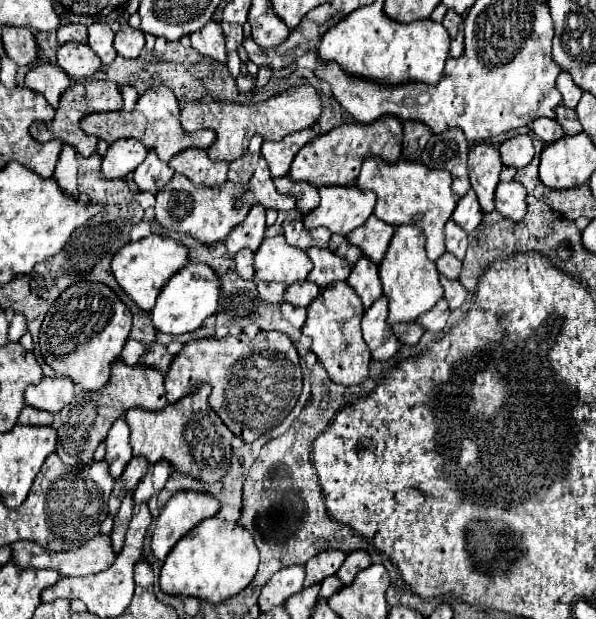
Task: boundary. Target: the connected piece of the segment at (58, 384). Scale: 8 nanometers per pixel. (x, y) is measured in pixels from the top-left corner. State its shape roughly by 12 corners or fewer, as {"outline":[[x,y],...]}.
{"outline":[[43,377],[25,401],[59,413],[73,399],[67,377]]}

